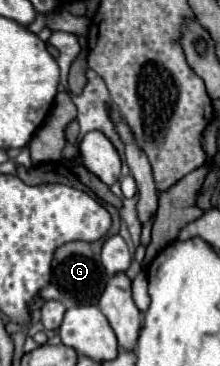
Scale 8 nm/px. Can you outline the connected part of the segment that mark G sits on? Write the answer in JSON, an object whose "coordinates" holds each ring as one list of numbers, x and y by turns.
{"coordinates":[[102,239,98,241,70,241,64,243,54,251,54,261,52,261,52,285,58,287,62,295,70,295,70,299,78,305,96,305,104,283,106,283,106,273,102,273,100,265,100,247]]}

